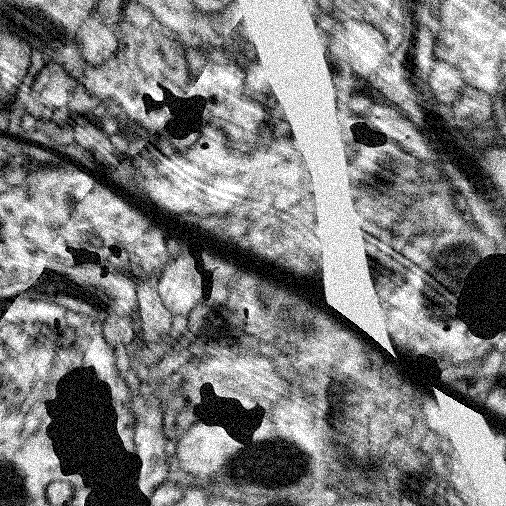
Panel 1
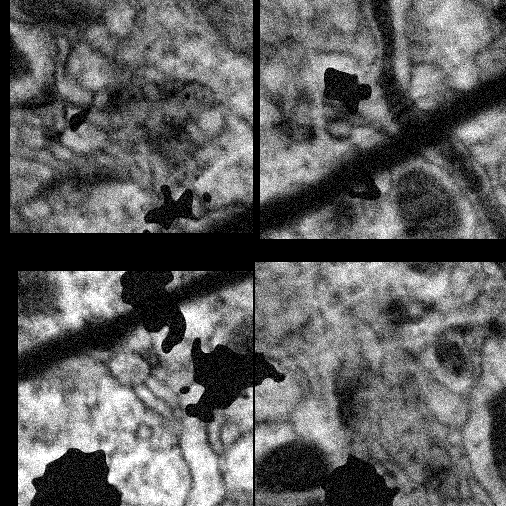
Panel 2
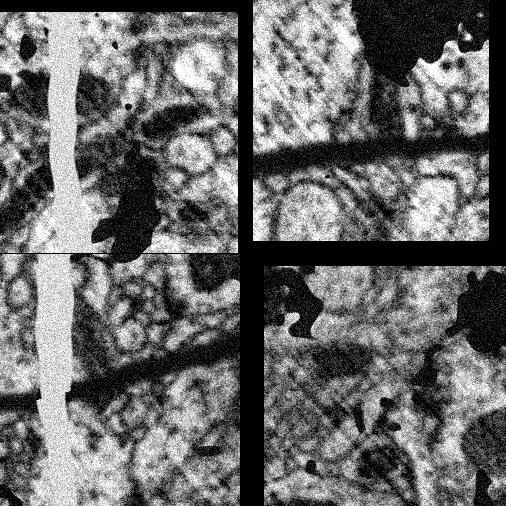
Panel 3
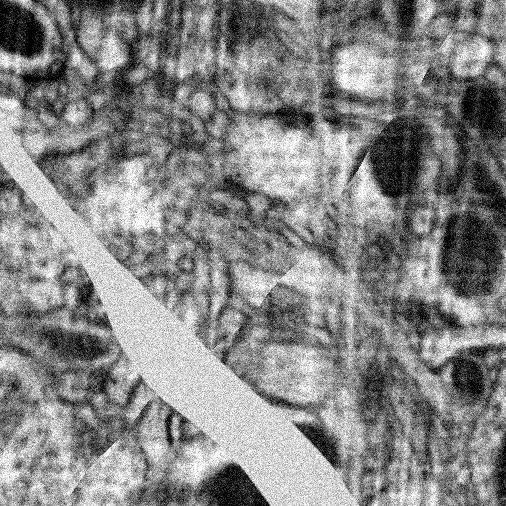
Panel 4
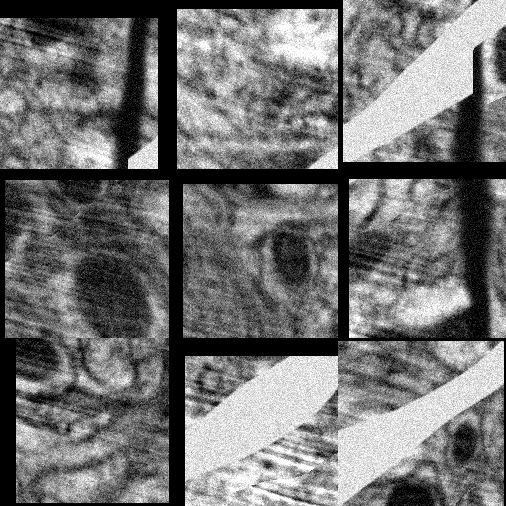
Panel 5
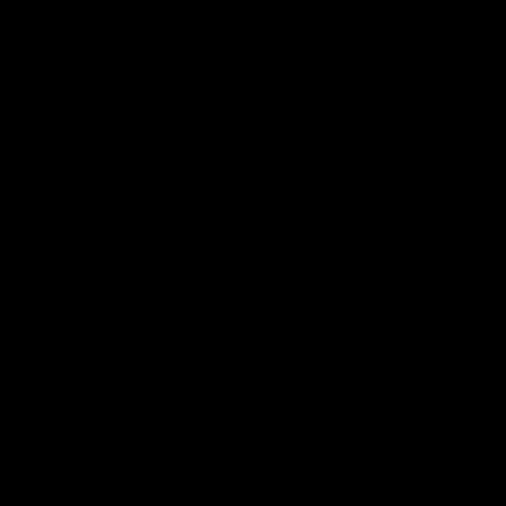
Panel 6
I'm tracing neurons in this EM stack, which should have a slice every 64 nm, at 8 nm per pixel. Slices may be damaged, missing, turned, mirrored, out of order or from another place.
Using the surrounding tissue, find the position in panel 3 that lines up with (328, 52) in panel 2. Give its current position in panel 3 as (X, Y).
(227, 48)

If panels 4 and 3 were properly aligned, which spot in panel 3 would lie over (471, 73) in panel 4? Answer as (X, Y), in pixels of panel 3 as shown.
(172, 157)

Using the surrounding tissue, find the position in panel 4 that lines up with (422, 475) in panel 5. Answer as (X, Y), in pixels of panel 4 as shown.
(494, 77)

